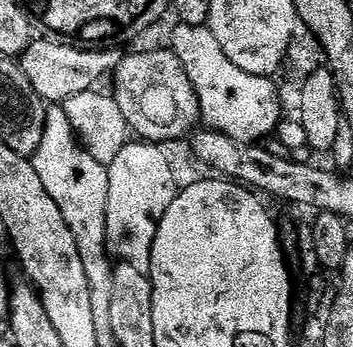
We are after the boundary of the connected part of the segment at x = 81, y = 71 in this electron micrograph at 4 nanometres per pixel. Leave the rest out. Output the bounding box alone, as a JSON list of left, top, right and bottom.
[21,37,121,104]

